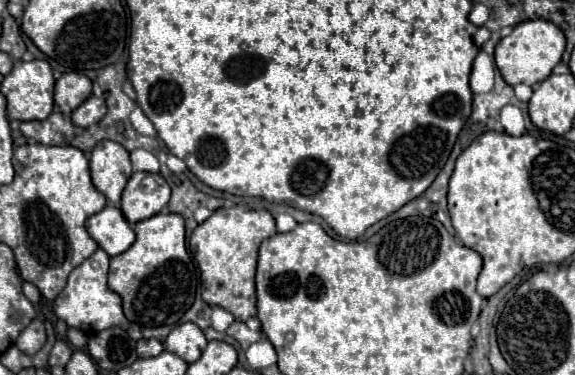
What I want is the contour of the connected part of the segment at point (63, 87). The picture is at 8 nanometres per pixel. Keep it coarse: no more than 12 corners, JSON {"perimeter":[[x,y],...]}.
{"perimeter":[[67,72],[55,82],[55,104],[69,116],[91,96],[91,80]]}

